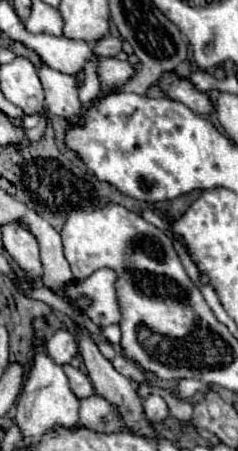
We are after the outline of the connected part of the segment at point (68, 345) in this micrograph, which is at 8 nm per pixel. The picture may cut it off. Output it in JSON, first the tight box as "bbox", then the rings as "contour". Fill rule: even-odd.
{"bbox":[46,331,78,365],"contour":[[[56,331],[48,343],[46,343],[48,355],[58,363],[58,365],[68,365],[72,357],[78,353],[78,343],[72,333],[68,331]]]}

